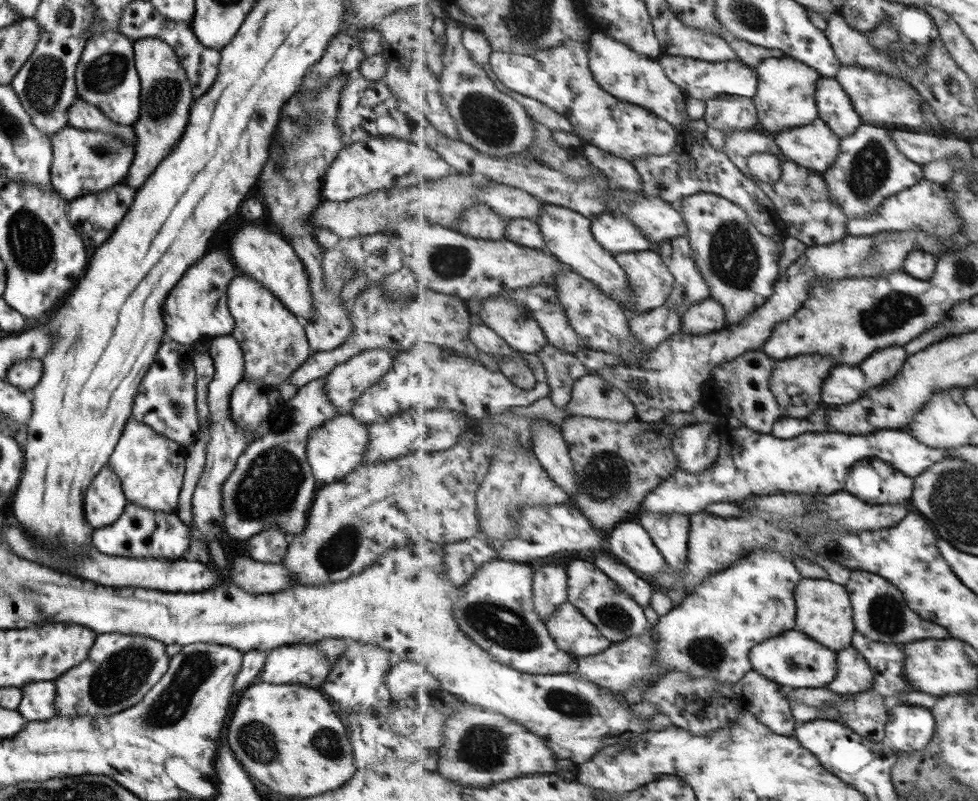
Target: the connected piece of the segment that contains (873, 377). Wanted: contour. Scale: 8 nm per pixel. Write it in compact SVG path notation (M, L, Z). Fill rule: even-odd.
M903 345L890 346L874 352L859 366L865 372L870 383L877 387L884 384L889 378L894 378L900 368L904 366L908 356Z

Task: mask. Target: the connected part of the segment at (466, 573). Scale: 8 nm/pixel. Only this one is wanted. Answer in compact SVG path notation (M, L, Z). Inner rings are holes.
M461 541L453 544L446 544L445 553L445 573L449 574L448 579L453 584L463 587L477 570L487 562L499 559L496 550L489 544L485 546L473 546L471 542Z

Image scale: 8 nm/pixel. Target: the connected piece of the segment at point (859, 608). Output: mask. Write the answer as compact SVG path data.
M863 570L850 571L850 577L845 584L851 593L852 605L855 612L856 632L861 632L873 642L895 643L904 646L913 640L927 640L929 638L951 638L947 628L939 624L925 620L905 600L904 592L897 585L876 573Z

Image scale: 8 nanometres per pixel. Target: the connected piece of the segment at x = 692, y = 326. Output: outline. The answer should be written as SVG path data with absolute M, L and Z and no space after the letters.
M712 297L695 304L682 316L682 331L689 334L707 335L725 329L725 306Z

